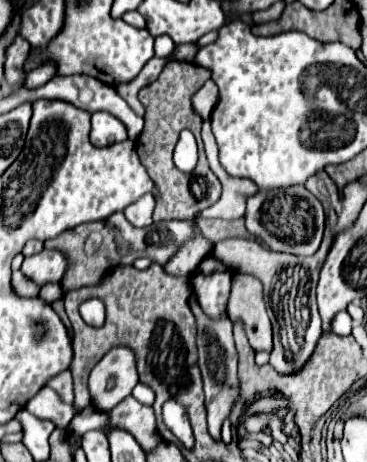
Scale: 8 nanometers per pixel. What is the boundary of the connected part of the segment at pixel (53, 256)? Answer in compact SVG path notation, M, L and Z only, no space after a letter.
M42 250L22 262L22 274L38 286L56 282L62 284L64 274L70 268L70 260L62 250Z

